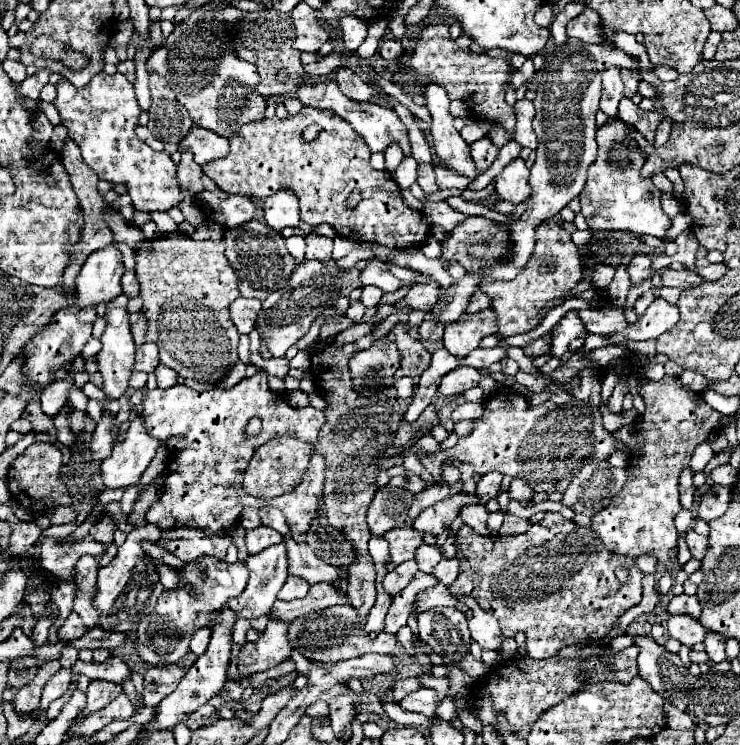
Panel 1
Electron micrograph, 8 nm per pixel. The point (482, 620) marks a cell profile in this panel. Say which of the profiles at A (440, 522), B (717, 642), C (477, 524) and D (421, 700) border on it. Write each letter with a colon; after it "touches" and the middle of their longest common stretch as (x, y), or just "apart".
A: apart
B: apart
C: apart
D: apart

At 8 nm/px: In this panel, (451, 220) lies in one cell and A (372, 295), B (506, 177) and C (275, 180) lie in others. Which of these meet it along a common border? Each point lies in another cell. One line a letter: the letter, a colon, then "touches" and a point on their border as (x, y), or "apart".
A: apart
B: apart
C: touches (426, 218)

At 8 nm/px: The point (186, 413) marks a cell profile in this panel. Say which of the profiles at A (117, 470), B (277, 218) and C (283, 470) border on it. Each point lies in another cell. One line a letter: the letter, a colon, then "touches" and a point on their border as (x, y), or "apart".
A: touches (146, 430)
B: apart
C: touches (254, 454)

